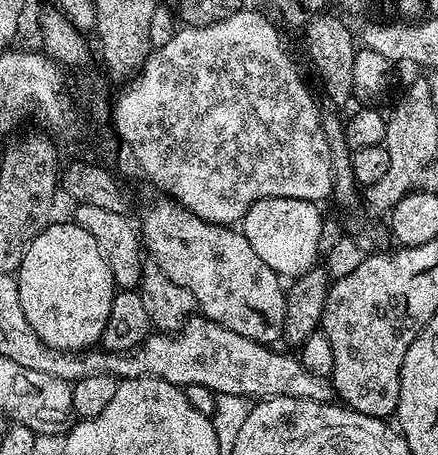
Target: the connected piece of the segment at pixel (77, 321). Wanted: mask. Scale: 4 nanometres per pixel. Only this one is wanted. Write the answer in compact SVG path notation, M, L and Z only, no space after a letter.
M70 219L59 225L51 223L32 239L16 280L24 319L32 323L32 331L40 335L45 345L60 353L80 353L93 350L101 342L116 286L100 247L96 247L96 239L87 229Z

